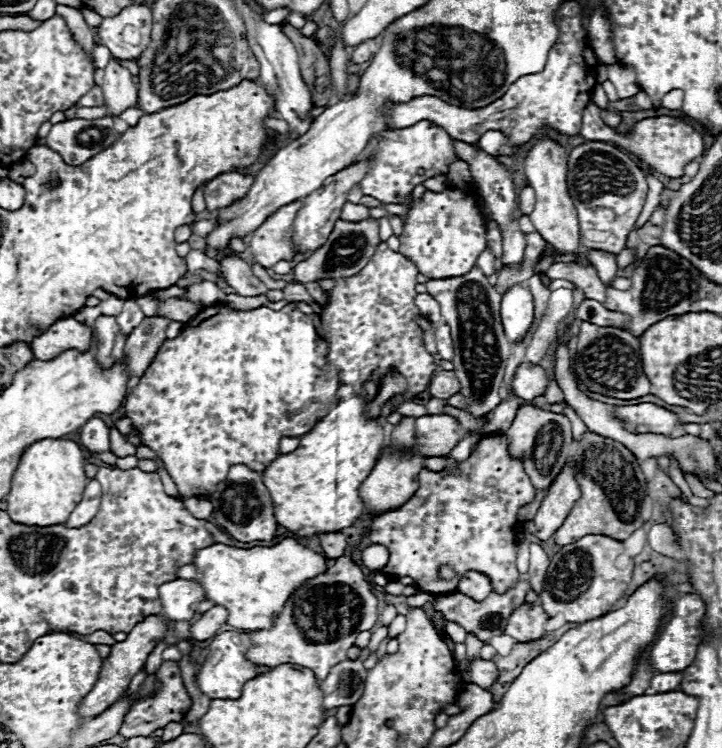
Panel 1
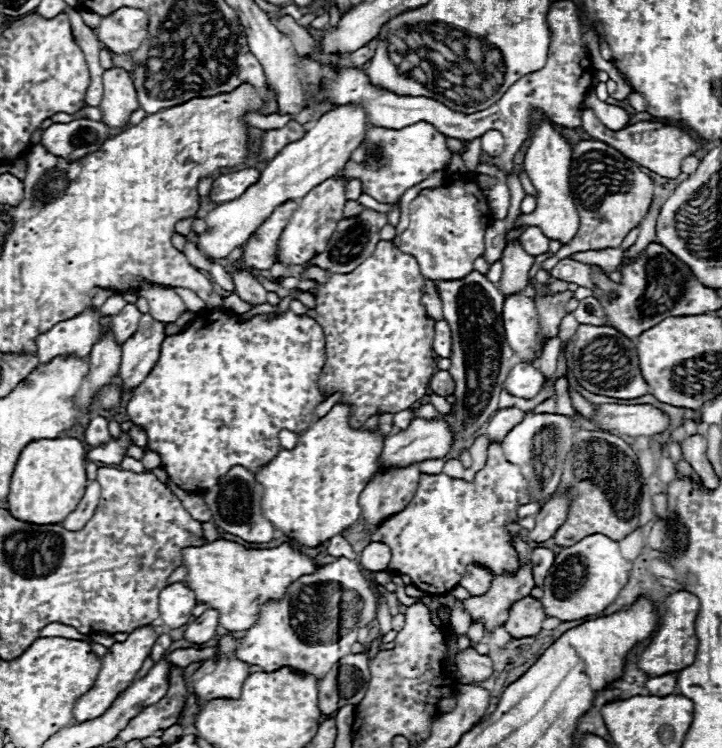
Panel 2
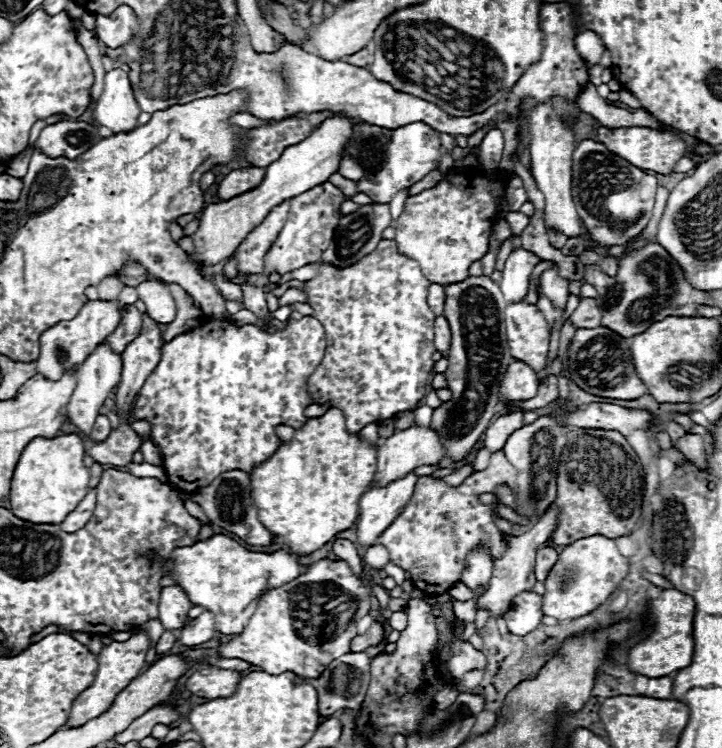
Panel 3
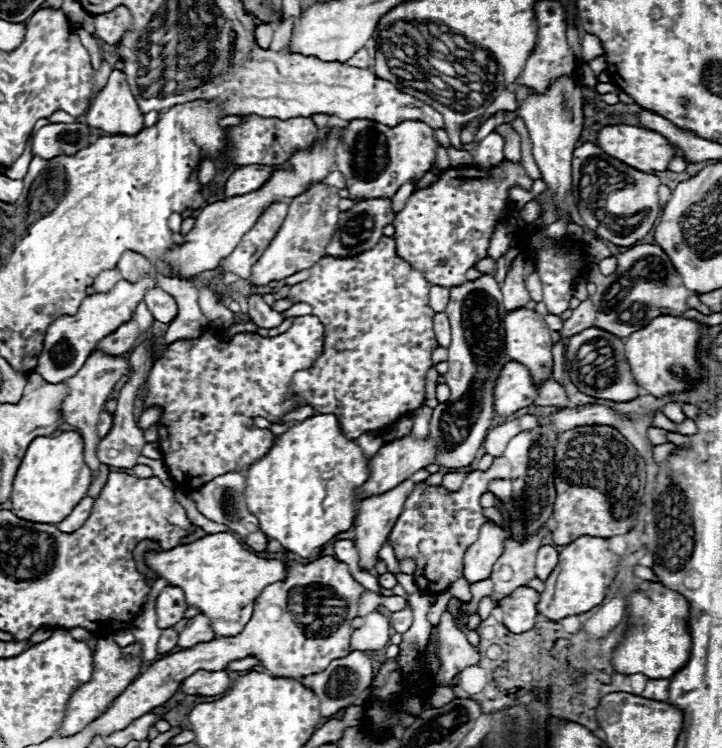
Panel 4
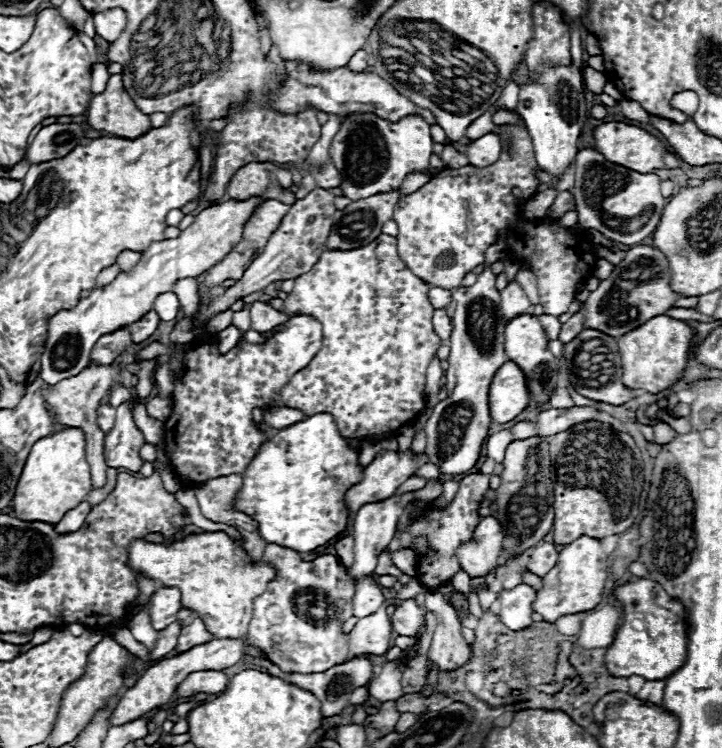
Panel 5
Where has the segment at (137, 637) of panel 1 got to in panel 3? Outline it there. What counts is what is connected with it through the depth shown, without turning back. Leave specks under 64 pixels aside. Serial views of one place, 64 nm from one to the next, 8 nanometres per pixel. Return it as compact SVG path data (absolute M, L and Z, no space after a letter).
M132 634L132 638L128 642L110 642L110 644L104 644L102 650L100 650L100 654L96 654L98 670L96 670L94 682L92 682L92 686L88 686L86 690L82 690L74 698L72 708L70 708L68 722L64 724L64 730L76 728L76 726L84 726L88 720L98 718L100 714L104 714L112 706L116 694L120 694L134 678L140 676L140 672L142 672L142 668L146 664L144 662L144 656L146 656L148 646L150 646L150 640L148 640L146 634Z

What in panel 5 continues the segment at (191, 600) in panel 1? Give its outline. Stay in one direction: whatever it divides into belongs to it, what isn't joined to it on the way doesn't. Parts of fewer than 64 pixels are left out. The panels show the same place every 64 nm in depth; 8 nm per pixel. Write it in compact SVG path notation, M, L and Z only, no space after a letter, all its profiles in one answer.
M164 586L158 588L148 600L148 616L154 630L164 630L168 624L176 622L176 614L180 608L180 590Z

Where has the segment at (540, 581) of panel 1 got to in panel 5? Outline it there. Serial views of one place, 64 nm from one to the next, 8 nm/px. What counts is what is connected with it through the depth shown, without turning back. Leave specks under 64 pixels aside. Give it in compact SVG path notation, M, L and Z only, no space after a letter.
M542 542L542 544L536 546L534 552L530 554L530 558L528 558L528 570L542 578L544 574L548 574L550 568L554 568L556 560L558 560L556 544L552 544L552 542Z

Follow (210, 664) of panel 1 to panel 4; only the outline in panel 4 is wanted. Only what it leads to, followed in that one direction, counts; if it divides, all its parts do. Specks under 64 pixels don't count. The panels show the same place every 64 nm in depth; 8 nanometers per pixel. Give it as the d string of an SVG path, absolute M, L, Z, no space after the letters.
M198 670L182 682L182 692L198 694L198 696L218 696L228 692L230 686L232 686L232 680L226 670L220 670L220 672Z

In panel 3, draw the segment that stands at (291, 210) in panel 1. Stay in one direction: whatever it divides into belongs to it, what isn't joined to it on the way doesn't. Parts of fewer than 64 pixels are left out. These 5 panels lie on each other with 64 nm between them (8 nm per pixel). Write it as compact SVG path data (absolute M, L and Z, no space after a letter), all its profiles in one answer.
M282 202L278 206L274 206L268 216L260 222L260 226L256 226L256 230L252 230L244 242L236 248L234 258L238 262L238 272L248 276L248 274L258 274L262 272L262 262L266 252L270 250L272 242L276 240L276 236L280 234L286 218L288 218L288 210L290 210L290 202Z

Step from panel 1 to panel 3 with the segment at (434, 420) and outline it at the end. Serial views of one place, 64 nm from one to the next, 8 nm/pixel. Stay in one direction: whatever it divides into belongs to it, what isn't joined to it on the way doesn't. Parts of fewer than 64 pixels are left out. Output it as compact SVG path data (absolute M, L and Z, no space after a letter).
M412 426L408 430L396 432L388 440L384 440L380 444L380 448L378 448L376 474L374 474L374 480L370 482L370 486L386 486L386 484L390 484L390 482L394 482L398 478L404 478L406 474L410 474L418 466L438 464L442 458L444 458L444 446L440 442L440 436L434 430Z

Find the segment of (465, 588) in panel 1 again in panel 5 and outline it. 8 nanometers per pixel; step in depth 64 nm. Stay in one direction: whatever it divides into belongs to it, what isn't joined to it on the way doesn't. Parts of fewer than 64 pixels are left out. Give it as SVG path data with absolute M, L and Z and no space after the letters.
M484 516L480 526L476 526L476 534L472 540L464 542L460 550L456 550L456 558L460 568L468 572L470 578L486 576L494 566L502 552L502 526L494 516Z

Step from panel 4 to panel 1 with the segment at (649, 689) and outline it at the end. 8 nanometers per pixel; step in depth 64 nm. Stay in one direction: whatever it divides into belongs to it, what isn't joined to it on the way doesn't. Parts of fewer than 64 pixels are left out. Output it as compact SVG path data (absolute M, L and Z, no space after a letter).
M664 672L664 674L654 674L650 680L650 688L654 688L658 694L672 692L680 686L682 674L680 672Z

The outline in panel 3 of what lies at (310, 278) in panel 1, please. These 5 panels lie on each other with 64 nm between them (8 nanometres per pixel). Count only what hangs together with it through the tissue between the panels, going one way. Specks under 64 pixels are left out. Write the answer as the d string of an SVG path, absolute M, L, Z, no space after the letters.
M380 202L364 204L356 212L348 214L348 216L342 216L340 222L338 222L336 234L332 238L332 244L322 254L322 262L330 262L330 264L334 264L338 268L358 262L360 258L364 258L366 254L370 254L378 246L378 242L382 240L382 230L388 228L390 222L392 222L390 206L388 204L380 204Z

